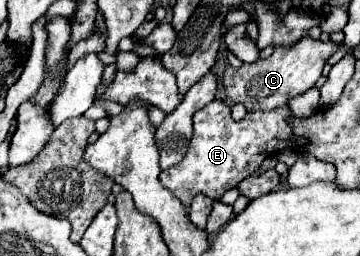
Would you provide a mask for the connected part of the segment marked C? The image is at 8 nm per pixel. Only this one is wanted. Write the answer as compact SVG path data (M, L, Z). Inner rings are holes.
M306 36L292 48L276 48L270 58L266 60L256 60L252 64L242 64L240 68L232 68L230 64L224 70L222 84L226 92L226 100L230 104L244 104L248 112L270 112L280 106L286 106L288 100L304 94L310 90L316 80L322 74L322 68L326 66L328 58L338 52L342 44L338 42L322 42L322 40L312 40Z

